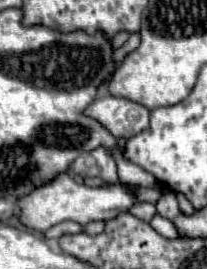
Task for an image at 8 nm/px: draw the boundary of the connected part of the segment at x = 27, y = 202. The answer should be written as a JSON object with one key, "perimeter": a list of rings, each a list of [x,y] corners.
{"perimeter":[[[60,174],[58,178],[54,178],[54,182],[50,182],[50,186],[40,186],[38,190],[34,190],[34,194],[30,194],[30,198],[20,200],[20,220],[26,228],[46,232],[48,228],[64,220],[74,220],[82,226],[92,220],[108,222],[116,218],[120,212],[128,212],[136,202],[138,200],[130,184],[116,182],[104,186],[86,186],[76,184],[68,174]]]}

